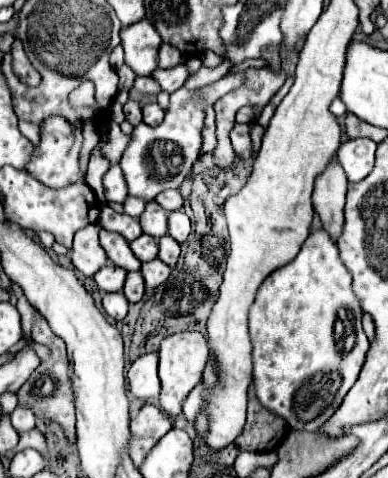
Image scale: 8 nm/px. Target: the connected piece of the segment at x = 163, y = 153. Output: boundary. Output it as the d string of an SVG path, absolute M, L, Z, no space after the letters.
M182 86L180 90L170 94L170 104L162 124L146 126L142 122L134 128L132 142L120 160L130 196L154 200L156 194L168 188L180 188L182 180L190 176L192 164L202 152L202 128L206 118L204 110L206 104L202 104L200 90L188 90L186 86Z

